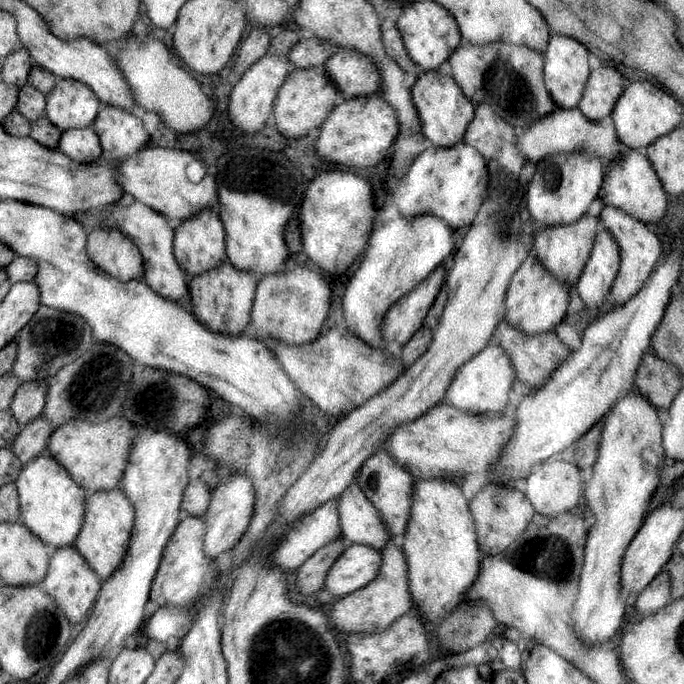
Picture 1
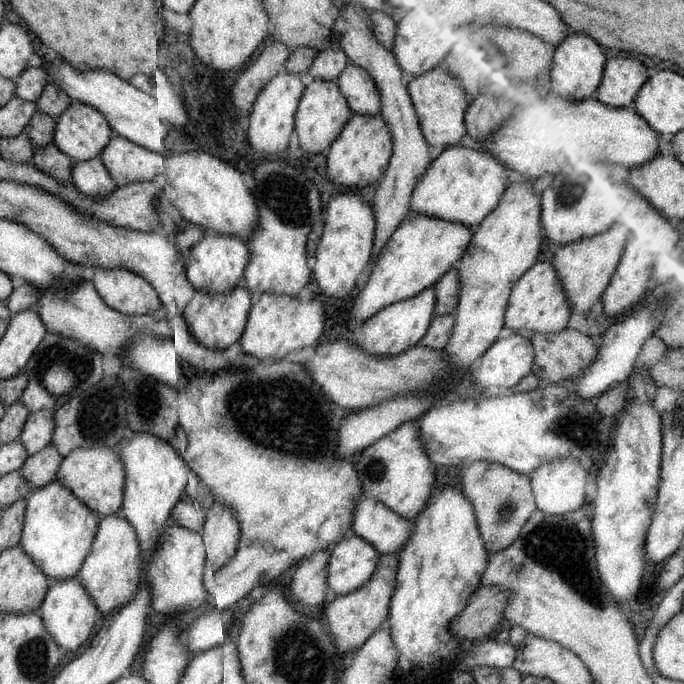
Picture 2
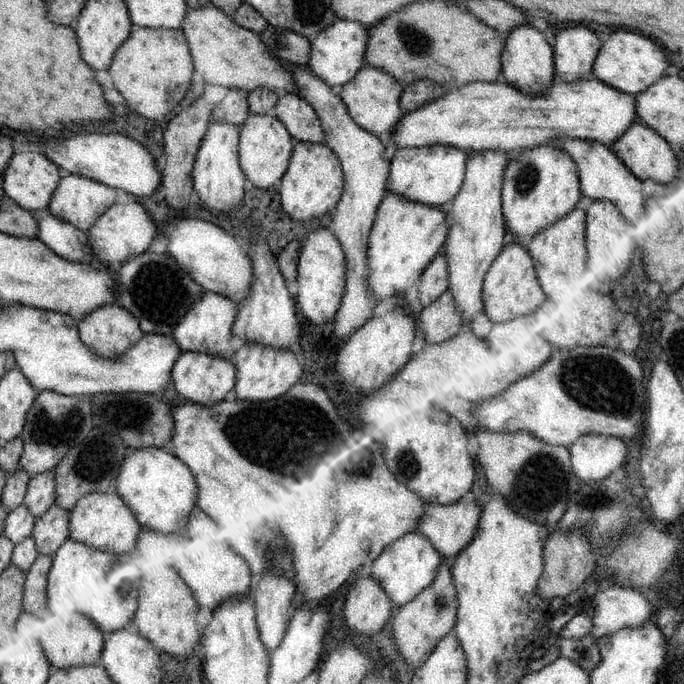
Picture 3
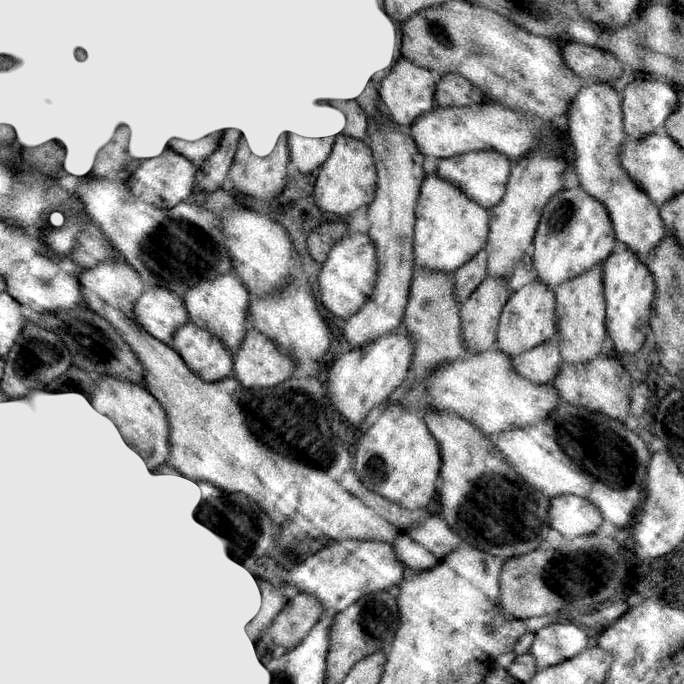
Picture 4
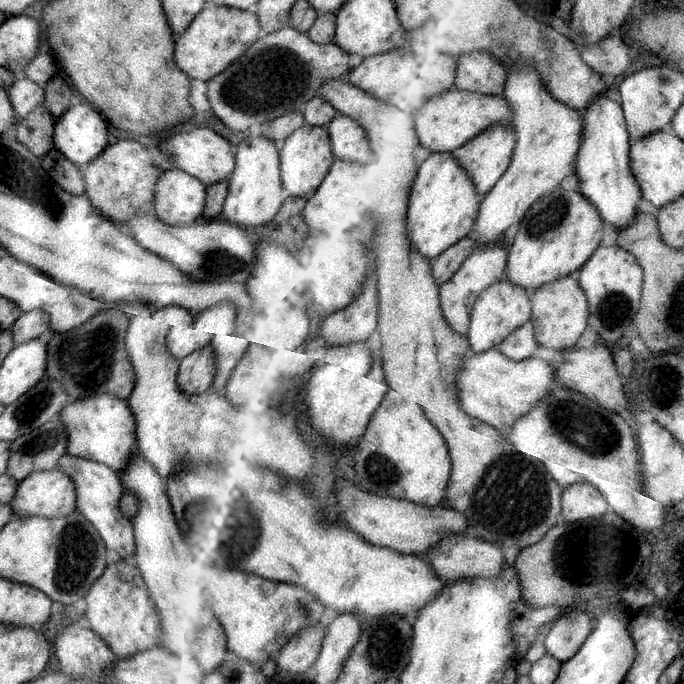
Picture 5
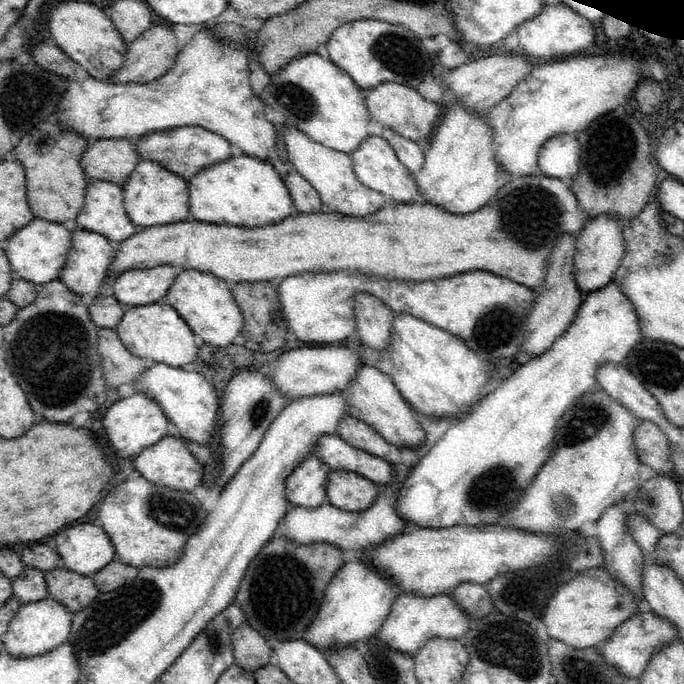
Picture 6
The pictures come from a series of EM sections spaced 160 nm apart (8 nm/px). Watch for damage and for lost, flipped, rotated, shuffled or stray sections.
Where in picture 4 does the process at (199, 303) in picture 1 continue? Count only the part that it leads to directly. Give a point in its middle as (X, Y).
(204, 354)

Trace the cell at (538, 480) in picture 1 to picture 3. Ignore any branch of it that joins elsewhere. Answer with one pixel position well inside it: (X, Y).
(593, 459)

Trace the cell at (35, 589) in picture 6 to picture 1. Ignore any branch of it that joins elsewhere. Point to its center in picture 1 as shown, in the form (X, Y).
(4, 98)

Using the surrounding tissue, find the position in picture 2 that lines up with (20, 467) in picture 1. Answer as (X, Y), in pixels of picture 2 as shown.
(37, 481)

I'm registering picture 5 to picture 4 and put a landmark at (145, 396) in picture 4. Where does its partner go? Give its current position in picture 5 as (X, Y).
(135, 417)

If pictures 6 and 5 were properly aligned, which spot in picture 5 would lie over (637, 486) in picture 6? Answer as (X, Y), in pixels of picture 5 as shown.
(256, 663)

